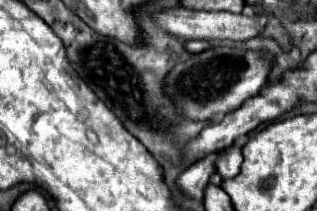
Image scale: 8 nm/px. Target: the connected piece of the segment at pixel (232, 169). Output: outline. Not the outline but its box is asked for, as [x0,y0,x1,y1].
[216,145,242,179]

